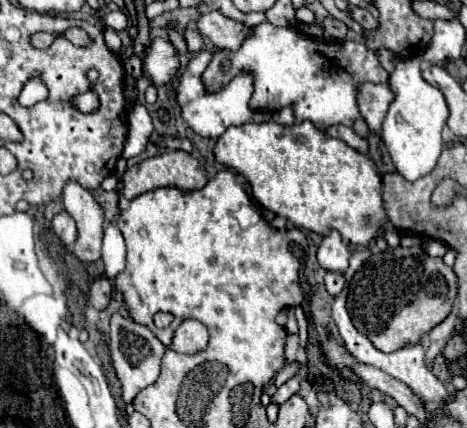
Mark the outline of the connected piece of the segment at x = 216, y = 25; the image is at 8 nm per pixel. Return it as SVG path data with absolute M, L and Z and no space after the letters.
M220 11L202 13L196 21L196 29L202 37L210 39L214 47L228 51L238 51L242 41L248 37L248 27L224 17Z

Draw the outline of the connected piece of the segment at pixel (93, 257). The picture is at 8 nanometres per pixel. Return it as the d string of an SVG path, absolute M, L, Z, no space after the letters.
M68 181L62 191L62 203L66 213L76 221L78 239L72 247L72 253L82 263L94 263L100 259L102 237L104 237L104 211L94 201L90 191L80 183Z

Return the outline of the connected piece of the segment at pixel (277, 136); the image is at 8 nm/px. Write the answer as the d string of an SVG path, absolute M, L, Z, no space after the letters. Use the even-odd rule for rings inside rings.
M274 121L230 127L214 147L218 163L244 175L254 199L268 211L290 219L318 235L336 229L348 245L364 247L382 233L386 209L380 195L380 177L370 157L354 151L342 139L328 137L310 121L278 125Z

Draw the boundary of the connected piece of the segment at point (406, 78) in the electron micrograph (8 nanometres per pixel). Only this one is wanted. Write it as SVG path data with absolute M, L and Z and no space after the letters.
M418 57L398 61L396 69L390 73L390 87L396 93L396 99L390 105L388 115L384 119L382 141L388 147L396 171L404 179L416 181L436 167L436 161L444 147L442 129L448 119L448 107L444 95L422 79Z

